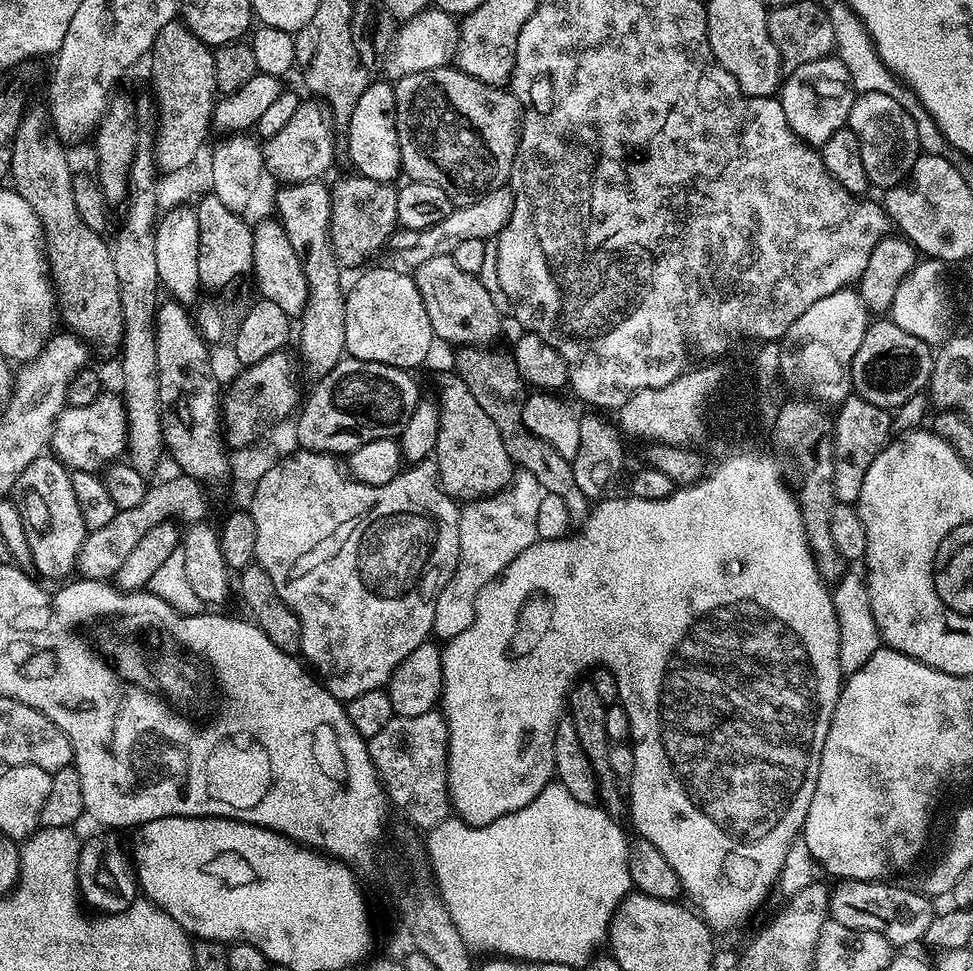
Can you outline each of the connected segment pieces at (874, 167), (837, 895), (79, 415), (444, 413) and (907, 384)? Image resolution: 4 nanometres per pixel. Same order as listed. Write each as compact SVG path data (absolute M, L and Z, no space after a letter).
M859 93L852 101L846 125L847 131L858 138L860 169L864 172L864 180L879 190L893 188L895 184L907 180L914 162L922 154L914 118L896 99L890 93Z
M845 880L838 886L830 894L831 919L850 926L850 930L874 930L874 934L882 934L893 946L923 941L930 922L938 914L937 909L932 909L933 901L920 890L911 892L892 884L879 888L881 885L871 880Z
M105 391L90 406L77 408L65 407L64 413L54 426L54 434L50 445L51 451L65 468L72 472L95 472L107 469L108 465L119 461L125 455L128 447L128 411L124 408L123 395Z
M459 375L452 377L440 388L440 429L436 443L435 466L440 478L440 489L457 502L485 500L503 492L514 479L514 465L506 454L506 442L486 410L478 406L478 398L470 394L466 382Z
M890 318L873 319L862 338L862 346L858 346L858 354L854 354L852 391L866 402L874 402L874 406L895 410L906 398L914 398L914 394L927 389L933 359L933 345L914 338L914 334L906 334Z

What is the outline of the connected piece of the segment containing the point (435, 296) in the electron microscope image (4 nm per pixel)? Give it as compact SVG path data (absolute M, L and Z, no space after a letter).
M451 255L430 258L414 270L414 279L430 317L433 335L456 348L490 346L500 334L503 317L479 277L458 268Z

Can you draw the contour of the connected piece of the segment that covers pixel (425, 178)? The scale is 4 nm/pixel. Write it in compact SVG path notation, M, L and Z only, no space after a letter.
M456 66L401 76L395 84L394 115L400 166L409 181L430 182L438 186L438 190L453 192L457 197L464 196L462 198L486 195L487 192L503 188L509 183L511 164L516 157L522 127L522 109L512 91L482 82Z

